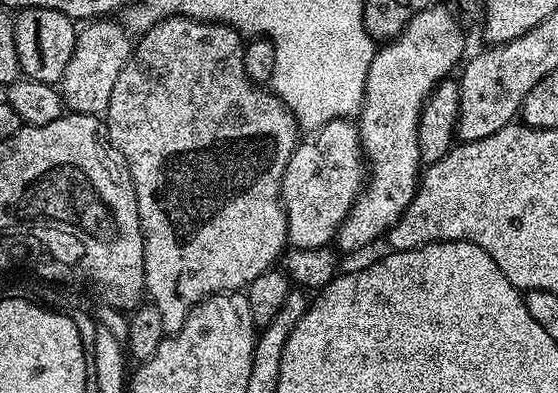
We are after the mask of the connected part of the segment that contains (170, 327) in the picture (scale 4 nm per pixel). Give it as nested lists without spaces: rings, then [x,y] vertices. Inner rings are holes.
[[[183,16],[164,18],[135,43],[131,58],[119,72],[113,91],[110,92],[106,127],[108,138],[120,150],[134,180],[140,227],[144,233],[144,290],[158,308],[158,316],[162,316],[162,328],[168,336],[183,328],[188,314],[205,298],[212,294],[243,291],[255,278],[262,276],[262,272],[273,269],[289,245],[284,203],[280,201],[280,181],[298,145],[296,117],[271,89],[256,85],[246,74],[243,66],[245,45],[245,39],[234,27],[223,26],[221,22],[199,22]]]

